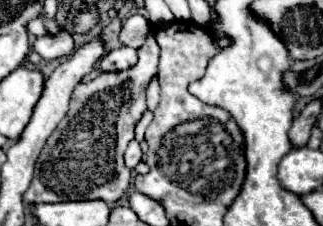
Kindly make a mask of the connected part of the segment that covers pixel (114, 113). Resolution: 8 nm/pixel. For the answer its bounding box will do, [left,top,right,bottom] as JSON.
[23,30,159,204]

